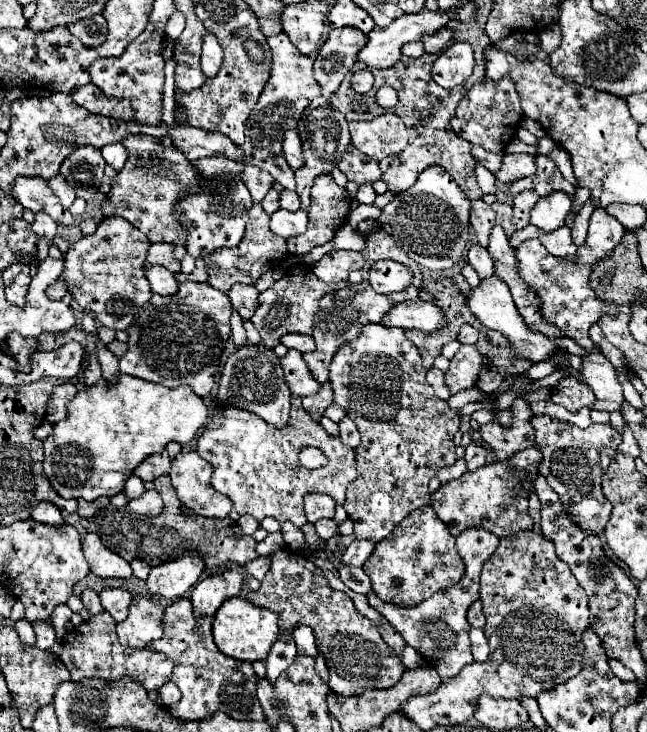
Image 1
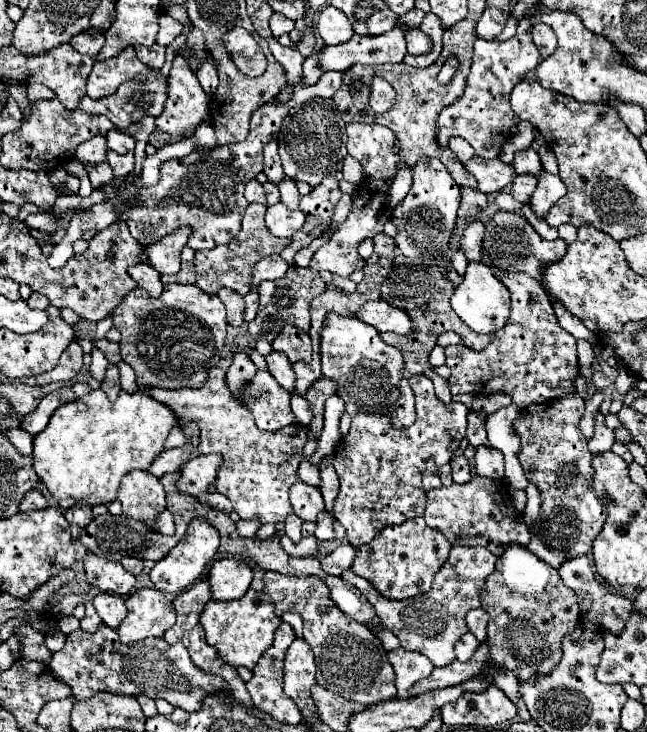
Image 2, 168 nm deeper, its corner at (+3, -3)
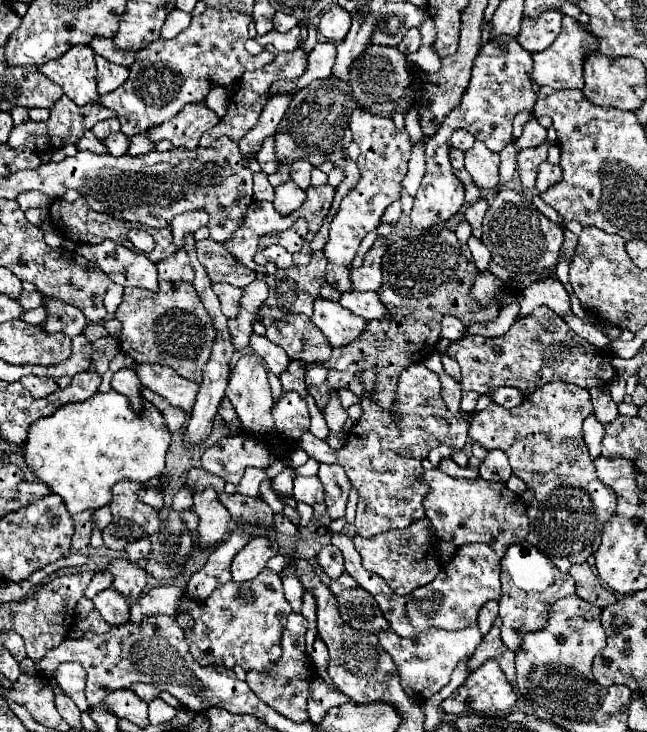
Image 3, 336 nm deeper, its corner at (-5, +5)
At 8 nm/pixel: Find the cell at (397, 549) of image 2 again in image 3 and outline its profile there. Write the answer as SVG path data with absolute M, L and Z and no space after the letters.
M428 517L414 521L406 529L386 531L370 539L362 539L360 535L354 535L352 541L362 557L364 569L380 575L398 595L406 595L420 585L428 585L440 571L440 563L436 559L436 547L434 547L436 533Z

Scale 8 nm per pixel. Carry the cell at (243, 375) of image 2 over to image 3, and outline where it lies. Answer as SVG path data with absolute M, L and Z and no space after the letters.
M248 353L248 355L238 359L238 363L234 365L234 369L230 373L226 397L234 405L238 417L242 419L242 425L246 427L246 431L252 431L256 435L276 433L274 431L274 421L270 419L270 407L274 405L274 399L272 399L270 385L268 385L268 379L266 379L266 369L262 365L262 359L258 359L258 355Z

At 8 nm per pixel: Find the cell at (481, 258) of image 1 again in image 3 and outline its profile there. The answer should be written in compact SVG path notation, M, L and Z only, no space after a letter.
M480 199L480 201L472 203L472 205L466 209L466 213L464 213L464 215L466 215L466 221L468 221L470 227L472 227L472 235L474 235L476 239L482 237L482 219L484 219L486 209L488 209L486 199Z

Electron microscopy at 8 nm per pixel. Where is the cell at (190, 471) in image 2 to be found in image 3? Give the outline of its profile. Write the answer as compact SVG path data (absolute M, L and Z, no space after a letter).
M250 435L224 437L212 447L204 449L200 467L212 475L222 477L230 483L240 483L246 467L270 467L272 455L266 451L266 443L256 441Z

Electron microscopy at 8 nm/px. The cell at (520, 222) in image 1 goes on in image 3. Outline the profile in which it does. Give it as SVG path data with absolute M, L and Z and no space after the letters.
M546 141L542 147L532 147L528 151L518 153L518 175L524 189L534 189L538 167L540 163L546 161L546 155L548 155L548 145L550 143Z

